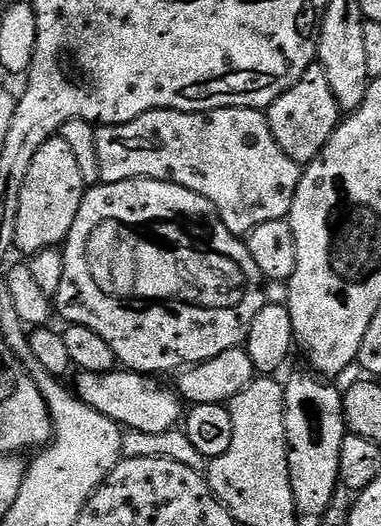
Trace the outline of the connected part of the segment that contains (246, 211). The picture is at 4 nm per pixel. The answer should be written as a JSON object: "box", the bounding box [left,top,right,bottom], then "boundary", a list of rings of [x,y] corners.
{"box":[94,106,303,236],"boundary":[[[227,106],[224,110],[208,110],[204,114],[153,110],[128,124],[98,126],[94,135],[102,182],[151,178],[180,184],[212,203],[228,232],[239,236],[249,236],[256,228],[260,228],[260,224],[289,219],[292,200],[302,179],[303,167],[293,162],[284,148],[276,144],[276,136],[272,136],[272,128],[265,113],[260,110],[235,106]]]}

